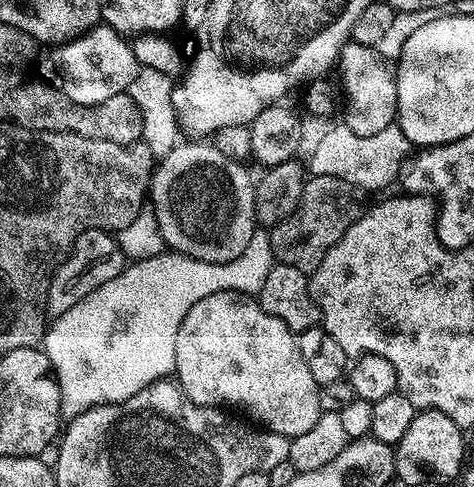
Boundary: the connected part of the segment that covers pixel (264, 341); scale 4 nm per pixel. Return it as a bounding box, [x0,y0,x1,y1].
[175,290,323,439]

